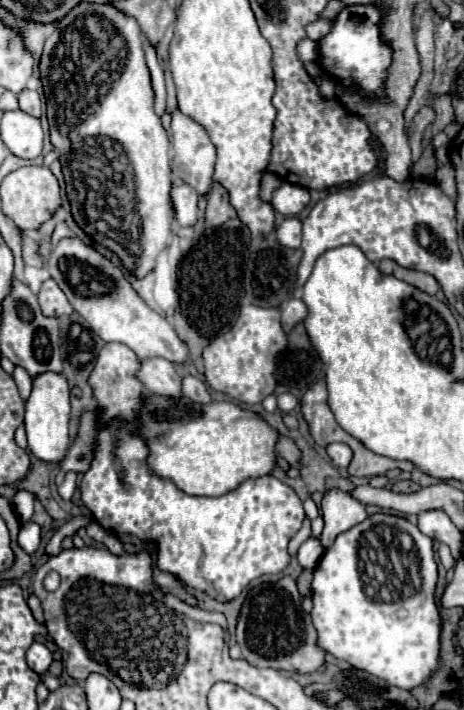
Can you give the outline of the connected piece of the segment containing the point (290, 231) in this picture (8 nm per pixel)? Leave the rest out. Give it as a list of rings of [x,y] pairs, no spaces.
[[[286,217],[278,229],[276,229],[276,237],[284,247],[292,247],[298,249],[302,243],[302,223],[298,217]]]

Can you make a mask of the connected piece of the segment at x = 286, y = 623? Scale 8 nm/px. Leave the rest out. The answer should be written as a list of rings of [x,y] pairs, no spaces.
[[[290,575],[250,589],[236,623],[236,641],[250,665],[284,669],[292,673],[312,673],[324,665],[324,649],[318,647],[312,619],[302,611],[300,603],[302,597]]]

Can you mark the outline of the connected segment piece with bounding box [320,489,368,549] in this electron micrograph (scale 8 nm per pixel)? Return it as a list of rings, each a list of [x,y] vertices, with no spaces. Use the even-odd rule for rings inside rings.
[[[332,489],[324,493],[322,515],[324,515],[324,531],[322,531],[320,543],[324,549],[332,545],[338,533],[348,531],[350,527],[362,523],[368,517],[364,503],[360,503],[350,493],[340,489]]]

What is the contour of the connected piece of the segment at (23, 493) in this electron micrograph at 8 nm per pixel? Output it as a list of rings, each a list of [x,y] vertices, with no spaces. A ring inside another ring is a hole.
[[[18,489],[18,493],[14,495],[12,503],[14,503],[14,509],[16,509],[20,521],[22,523],[30,521],[32,513],[34,513],[34,495],[30,491],[26,491],[26,489]]]

